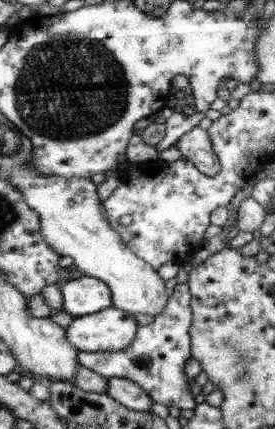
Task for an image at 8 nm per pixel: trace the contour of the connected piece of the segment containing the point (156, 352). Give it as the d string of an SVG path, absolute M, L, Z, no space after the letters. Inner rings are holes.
M177 284L172 296L168 300L168 306L165 307L164 312L157 314L154 322L163 328L149 328L149 326L141 325L138 328L138 334L131 347L125 348L121 351L113 352L79 352L79 363L91 370L97 372L107 379L128 378L134 380L153 401L157 401L167 406L173 405L185 410L193 410L197 404L189 392L189 384L187 384L187 360L192 358L189 356L189 344L192 344L192 338L189 338L190 330L187 328L191 322L191 308L189 302L192 302L192 292L189 291L187 284Z

